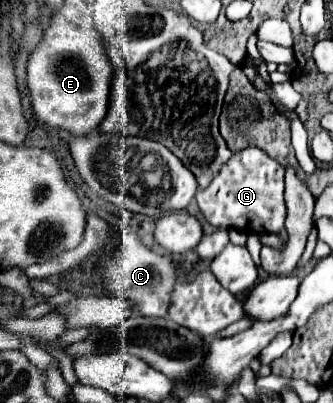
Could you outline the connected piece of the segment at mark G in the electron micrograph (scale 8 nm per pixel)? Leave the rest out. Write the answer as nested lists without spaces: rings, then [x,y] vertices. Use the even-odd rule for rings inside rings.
[[[247,147],[239,153],[233,153],[229,163],[221,167],[221,171],[215,175],[213,183],[203,191],[197,193],[197,205],[205,219],[219,229],[239,229],[239,231],[249,231],[249,233],[281,233],[283,221],[285,221],[285,199],[283,199],[283,175],[285,167],[271,159],[265,151],[257,147]]]

